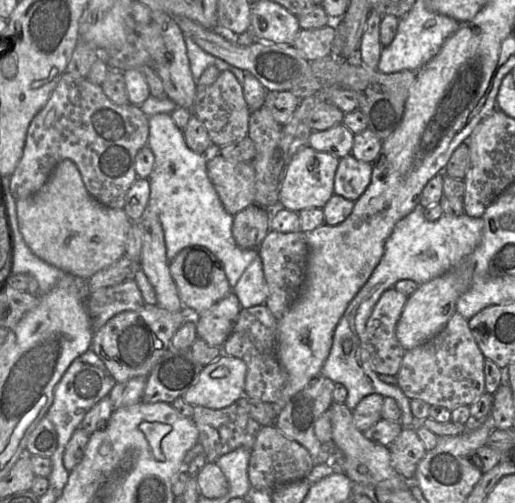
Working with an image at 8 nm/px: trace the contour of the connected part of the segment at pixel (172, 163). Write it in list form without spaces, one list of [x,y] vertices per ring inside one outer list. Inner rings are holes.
[[[169,113],[149,117],[147,146],[155,159],[148,177],[150,196],[147,206],[158,214],[168,261],[171,262],[186,247],[205,247],[220,260],[233,289],[245,269],[258,256],[258,249],[242,249],[236,244],[232,235],[234,217],[225,210],[207,174],[208,155],[189,149],[183,130],[176,126]]]

